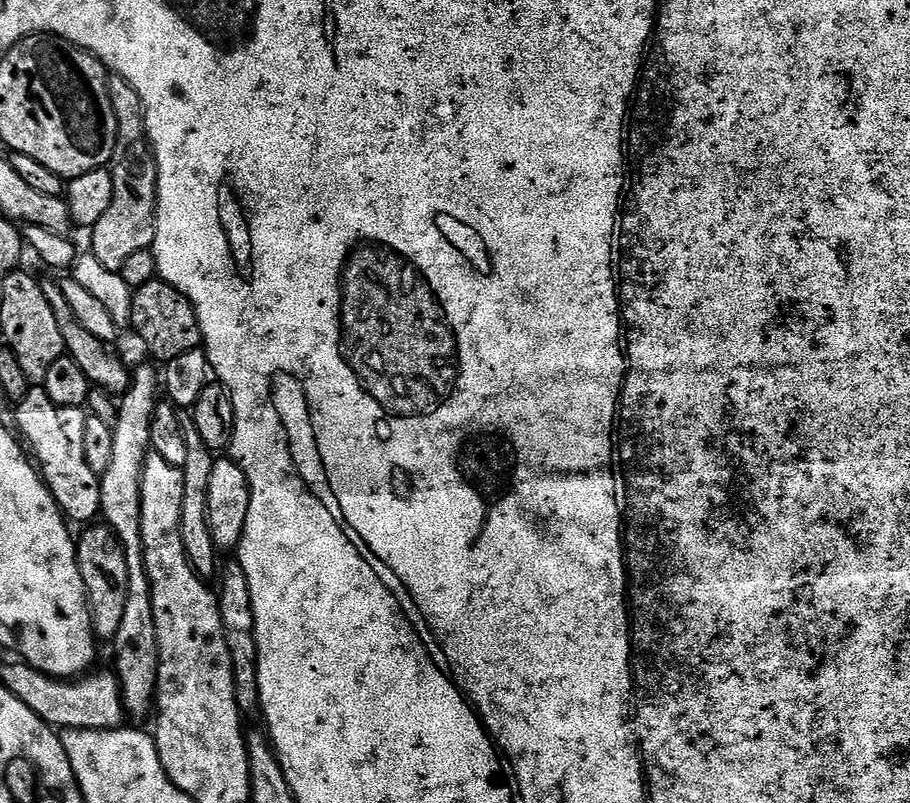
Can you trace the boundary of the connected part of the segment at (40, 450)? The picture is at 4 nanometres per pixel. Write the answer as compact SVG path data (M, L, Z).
M40 386L29 387L28 393L14 408L15 427L20 427L19 435L26 444L28 439L27 447L30 452L32 447L31 455L38 465L44 484L65 517L73 525L80 524L79 526L87 525L100 516L102 502L100 477L94 474L94 470L90 470L90 466L86 466L86 454L82 454L85 415L84 408L63 408L50 402Z

